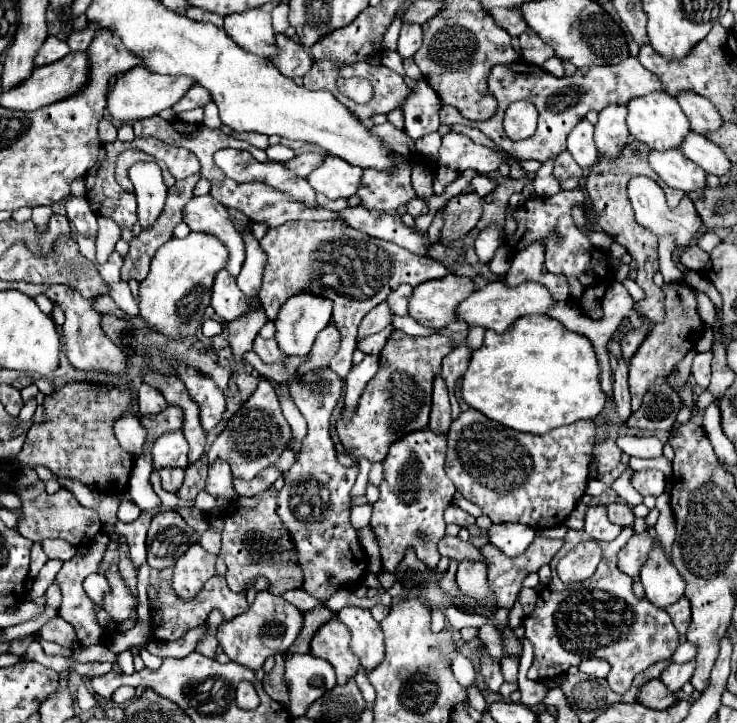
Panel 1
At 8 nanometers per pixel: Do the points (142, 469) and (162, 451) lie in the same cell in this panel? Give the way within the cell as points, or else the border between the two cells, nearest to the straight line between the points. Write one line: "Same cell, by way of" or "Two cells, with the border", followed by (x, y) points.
Two cells, with the border (151, 444), (150, 453), (154, 471)

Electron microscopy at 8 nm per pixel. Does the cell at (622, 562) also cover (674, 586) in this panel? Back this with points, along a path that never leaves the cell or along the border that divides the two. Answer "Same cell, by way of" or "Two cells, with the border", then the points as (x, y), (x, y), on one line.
Two cells, with the border (640, 576), (641, 568), (643, 567), (643, 564), (647, 561), (647, 554), (650, 553), (652, 545), (654, 545), (654, 539), (651, 538), (649, 532)

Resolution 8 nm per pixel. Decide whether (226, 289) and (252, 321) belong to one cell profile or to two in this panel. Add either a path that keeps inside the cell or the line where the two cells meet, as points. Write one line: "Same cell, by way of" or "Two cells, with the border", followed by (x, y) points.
Two cells, with the border (227, 324), (238, 320), (247, 312), (250, 312), (252, 307), (260, 305)

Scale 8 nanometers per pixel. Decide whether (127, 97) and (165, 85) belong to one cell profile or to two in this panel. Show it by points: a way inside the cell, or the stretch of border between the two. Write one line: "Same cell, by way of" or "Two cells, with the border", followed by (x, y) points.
Same cell, by way of (154, 88)

